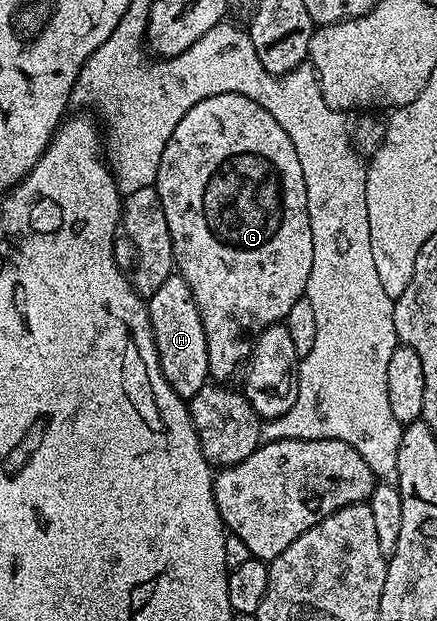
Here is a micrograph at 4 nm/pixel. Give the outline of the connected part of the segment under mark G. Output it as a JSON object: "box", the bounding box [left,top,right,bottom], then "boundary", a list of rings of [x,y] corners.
{"box":[153,93,312,381],"boundary":[[[224,93],[208,97],[200,101],[200,105],[192,105],[192,109],[188,109],[188,113],[180,117],[180,125],[176,125],[172,137],[168,137],[168,145],[164,145],[164,153],[160,153],[160,169],[156,173],[153,187],[158,190],[160,205],[164,205],[164,217],[168,220],[168,233],[172,237],[177,274],[188,281],[188,289],[192,289],[192,297],[204,325],[210,374],[215,380],[230,381],[226,379],[243,370],[261,331],[268,329],[273,323],[283,322],[288,309],[292,309],[292,305],[296,305],[296,301],[303,299],[306,294],[308,273],[312,273],[312,225],[308,221],[308,193],[304,185],[304,169],[300,169],[300,157],[296,157],[296,148],[292,146],[292,141],[288,141],[288,133],[284,133],[284,129],[276,125],[276,117],[272,117],[268,109],[256,105],[256,101],[240,93]]]}

